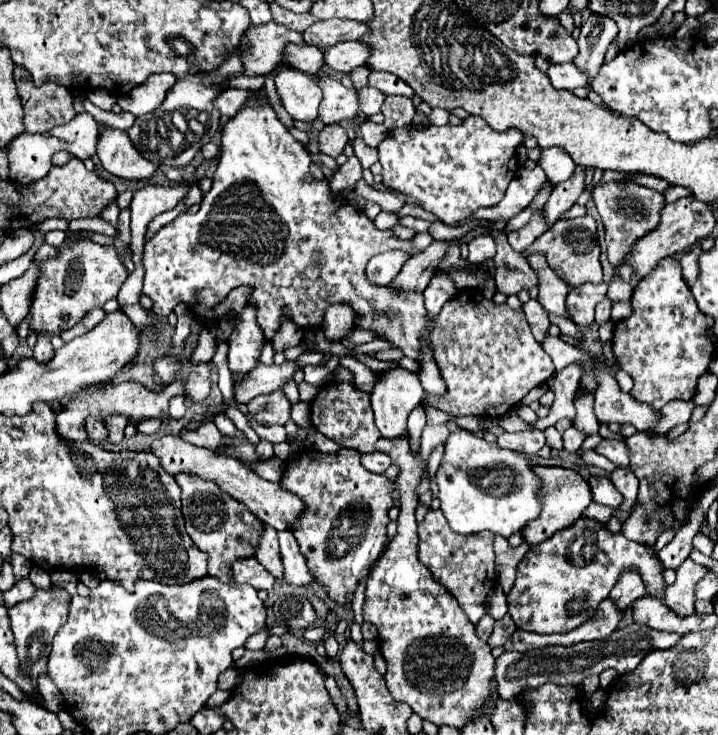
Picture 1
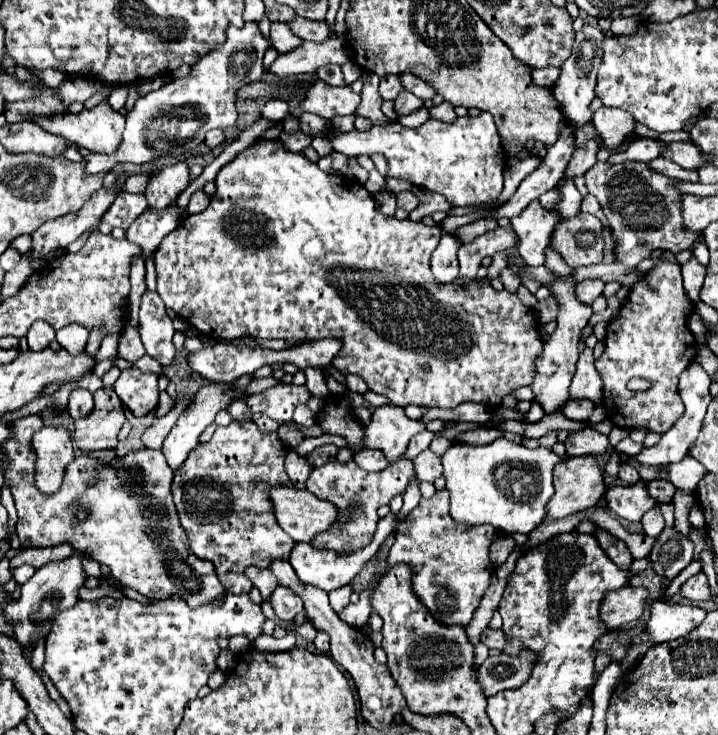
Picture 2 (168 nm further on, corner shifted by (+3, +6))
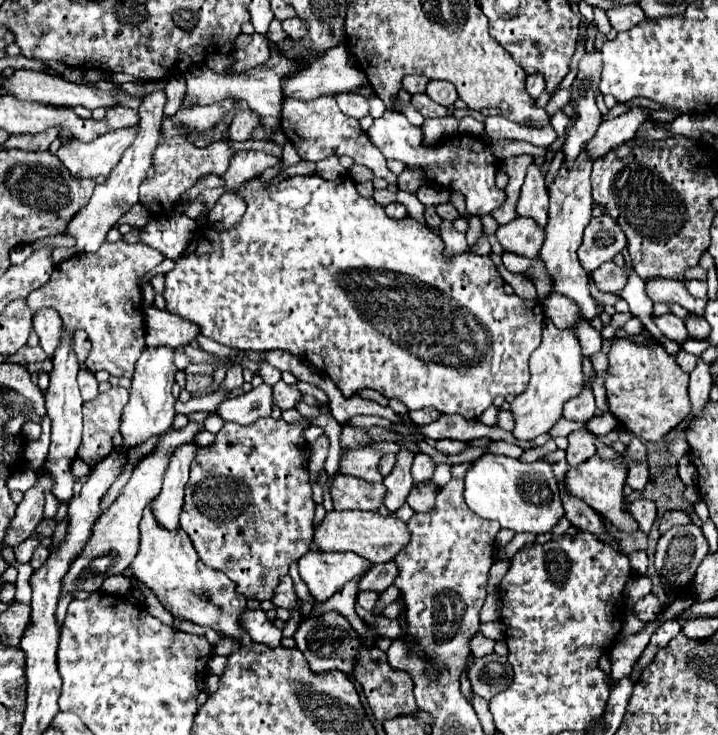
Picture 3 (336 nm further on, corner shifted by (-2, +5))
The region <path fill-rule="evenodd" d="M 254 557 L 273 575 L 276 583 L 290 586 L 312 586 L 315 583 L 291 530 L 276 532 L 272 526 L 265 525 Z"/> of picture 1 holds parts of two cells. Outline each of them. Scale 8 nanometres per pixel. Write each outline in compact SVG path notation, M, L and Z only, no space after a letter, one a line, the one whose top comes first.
M265 525L261 532L260 542L254 551L256 560L276 579L276 583L283 583L284 568L281 564L281 553L278 532L272 526Z
M291 530L278 532L281 564L284 568L283 583L290 586L312 586L315 578L308 570L306 557Z

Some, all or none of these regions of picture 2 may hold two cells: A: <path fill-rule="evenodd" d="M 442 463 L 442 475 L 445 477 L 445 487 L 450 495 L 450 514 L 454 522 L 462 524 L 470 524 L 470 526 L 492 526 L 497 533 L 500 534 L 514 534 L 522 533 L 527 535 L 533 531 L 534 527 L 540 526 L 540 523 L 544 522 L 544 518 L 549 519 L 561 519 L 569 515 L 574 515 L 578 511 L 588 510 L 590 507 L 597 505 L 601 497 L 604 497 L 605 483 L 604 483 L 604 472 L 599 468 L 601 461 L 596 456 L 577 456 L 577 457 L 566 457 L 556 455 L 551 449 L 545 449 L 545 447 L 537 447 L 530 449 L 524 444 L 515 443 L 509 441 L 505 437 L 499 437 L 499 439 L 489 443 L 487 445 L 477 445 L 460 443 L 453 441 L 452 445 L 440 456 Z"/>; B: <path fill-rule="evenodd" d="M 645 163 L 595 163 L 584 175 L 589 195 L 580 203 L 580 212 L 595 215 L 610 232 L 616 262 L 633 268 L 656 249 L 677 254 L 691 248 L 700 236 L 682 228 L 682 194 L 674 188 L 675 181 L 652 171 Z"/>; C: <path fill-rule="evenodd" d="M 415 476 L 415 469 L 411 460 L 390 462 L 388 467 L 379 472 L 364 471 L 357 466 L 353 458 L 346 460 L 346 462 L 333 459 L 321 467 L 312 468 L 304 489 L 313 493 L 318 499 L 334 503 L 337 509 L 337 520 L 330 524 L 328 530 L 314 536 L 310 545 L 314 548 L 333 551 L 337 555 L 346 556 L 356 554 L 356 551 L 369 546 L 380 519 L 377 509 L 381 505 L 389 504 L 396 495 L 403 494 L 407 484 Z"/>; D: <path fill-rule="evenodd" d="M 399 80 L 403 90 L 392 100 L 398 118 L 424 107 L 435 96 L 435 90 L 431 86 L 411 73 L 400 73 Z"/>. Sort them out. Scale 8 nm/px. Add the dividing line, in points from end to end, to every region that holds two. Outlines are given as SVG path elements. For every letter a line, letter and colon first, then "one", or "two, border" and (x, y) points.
A: two, border (567, 457), (562, 459), (552, 469), (551, 483), (553, 493), (546, 502), (546, 517)
B: two, border (589, 193), (598, 202), (616, 242), (615, 245)
C: one
D: two, border (403, 90), (408, 90), (426, 103)

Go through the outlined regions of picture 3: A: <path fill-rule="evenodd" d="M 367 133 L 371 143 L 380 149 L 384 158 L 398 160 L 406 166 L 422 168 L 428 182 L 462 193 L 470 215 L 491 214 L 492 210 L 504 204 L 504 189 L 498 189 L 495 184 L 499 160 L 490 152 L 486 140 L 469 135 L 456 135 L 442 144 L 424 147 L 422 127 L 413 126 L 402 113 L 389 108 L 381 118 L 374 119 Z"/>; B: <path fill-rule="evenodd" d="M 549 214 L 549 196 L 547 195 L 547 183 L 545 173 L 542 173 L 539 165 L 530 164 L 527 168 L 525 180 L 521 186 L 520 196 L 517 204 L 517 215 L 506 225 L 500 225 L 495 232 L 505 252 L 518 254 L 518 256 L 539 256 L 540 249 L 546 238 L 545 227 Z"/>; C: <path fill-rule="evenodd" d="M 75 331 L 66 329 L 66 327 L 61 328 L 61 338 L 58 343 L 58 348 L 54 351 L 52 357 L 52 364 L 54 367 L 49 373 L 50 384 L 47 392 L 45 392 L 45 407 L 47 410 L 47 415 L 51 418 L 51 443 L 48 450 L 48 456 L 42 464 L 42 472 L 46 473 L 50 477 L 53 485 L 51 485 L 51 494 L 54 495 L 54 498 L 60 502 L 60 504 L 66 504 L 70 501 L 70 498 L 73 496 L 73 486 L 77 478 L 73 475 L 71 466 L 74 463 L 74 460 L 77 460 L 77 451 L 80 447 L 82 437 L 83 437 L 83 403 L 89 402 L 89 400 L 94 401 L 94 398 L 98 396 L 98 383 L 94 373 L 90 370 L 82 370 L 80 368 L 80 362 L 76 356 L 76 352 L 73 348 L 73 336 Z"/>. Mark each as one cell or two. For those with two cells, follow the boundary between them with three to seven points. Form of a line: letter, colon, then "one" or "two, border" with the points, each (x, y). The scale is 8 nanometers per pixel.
A: one
B: two, border (517, 215), (531, 217), (544, 227)
C: two, border (80, 368), (76, 374), (76, 381), (83, 402)

